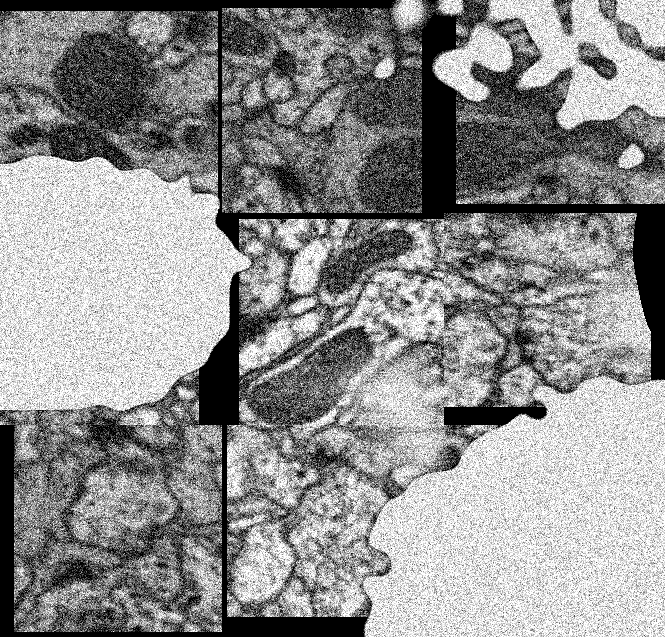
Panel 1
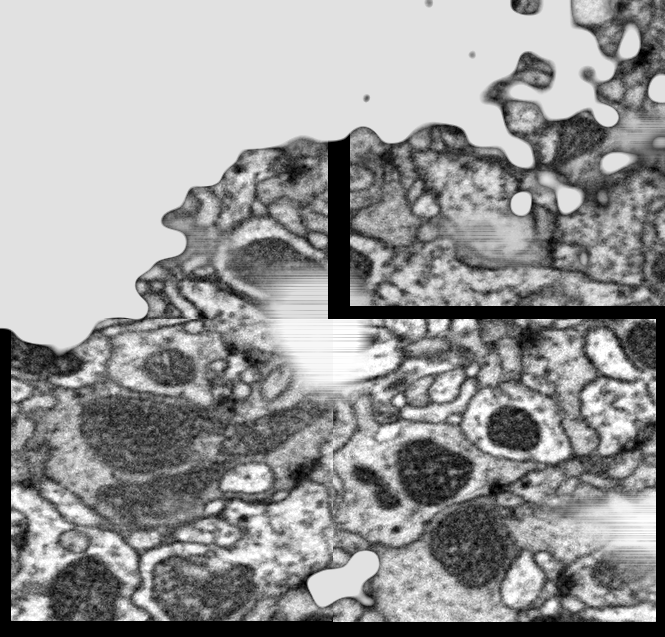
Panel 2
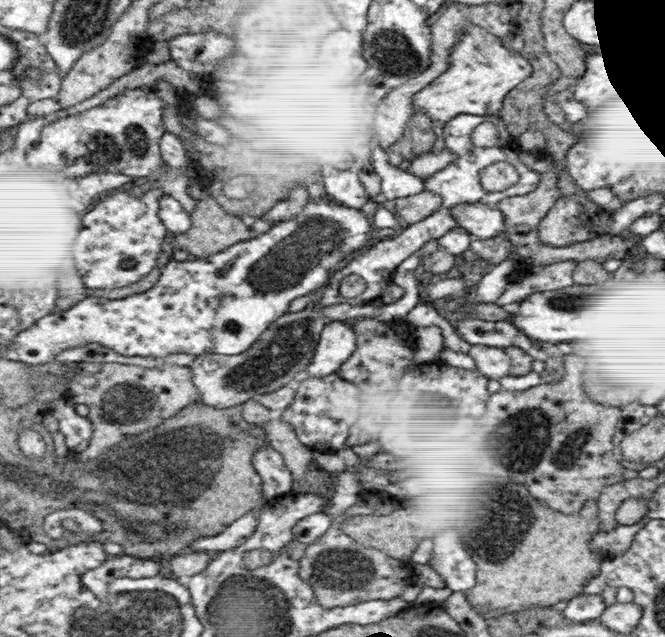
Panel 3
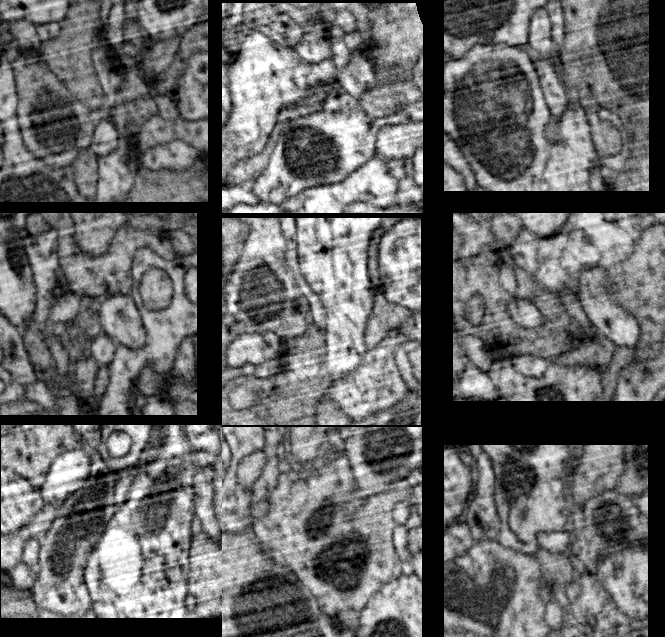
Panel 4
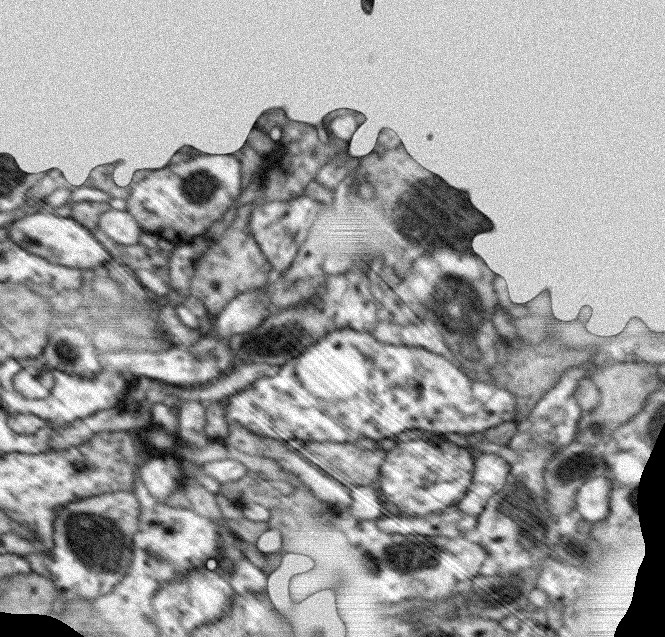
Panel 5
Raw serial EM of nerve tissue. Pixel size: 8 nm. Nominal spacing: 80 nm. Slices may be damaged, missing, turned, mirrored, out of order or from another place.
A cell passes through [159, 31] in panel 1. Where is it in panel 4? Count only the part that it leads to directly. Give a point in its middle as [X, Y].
[39, 6]

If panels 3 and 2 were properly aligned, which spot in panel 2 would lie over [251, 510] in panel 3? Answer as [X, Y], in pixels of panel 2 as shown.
[64, 493]

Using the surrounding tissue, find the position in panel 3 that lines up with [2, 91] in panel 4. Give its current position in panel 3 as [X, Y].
[381, 612]

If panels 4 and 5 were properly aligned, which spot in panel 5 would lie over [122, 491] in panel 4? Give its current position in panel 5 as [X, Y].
[259, 368]

